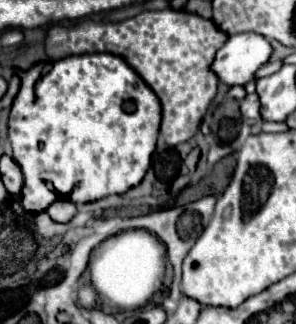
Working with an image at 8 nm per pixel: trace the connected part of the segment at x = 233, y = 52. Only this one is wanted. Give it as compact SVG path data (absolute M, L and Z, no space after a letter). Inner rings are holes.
M242 32L228 38L212 64L214 72L228 86L246 86L256 78L258 68L272 56L270 42L256 32Z

